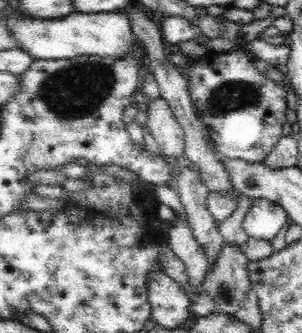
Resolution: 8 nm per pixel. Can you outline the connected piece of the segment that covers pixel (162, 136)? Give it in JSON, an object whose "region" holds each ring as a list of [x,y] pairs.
{"region":[[[160,96],[147,103],[148,129],[154,135],[166,162],[184,156],[184,132],[175,120],[170,105]]]}

